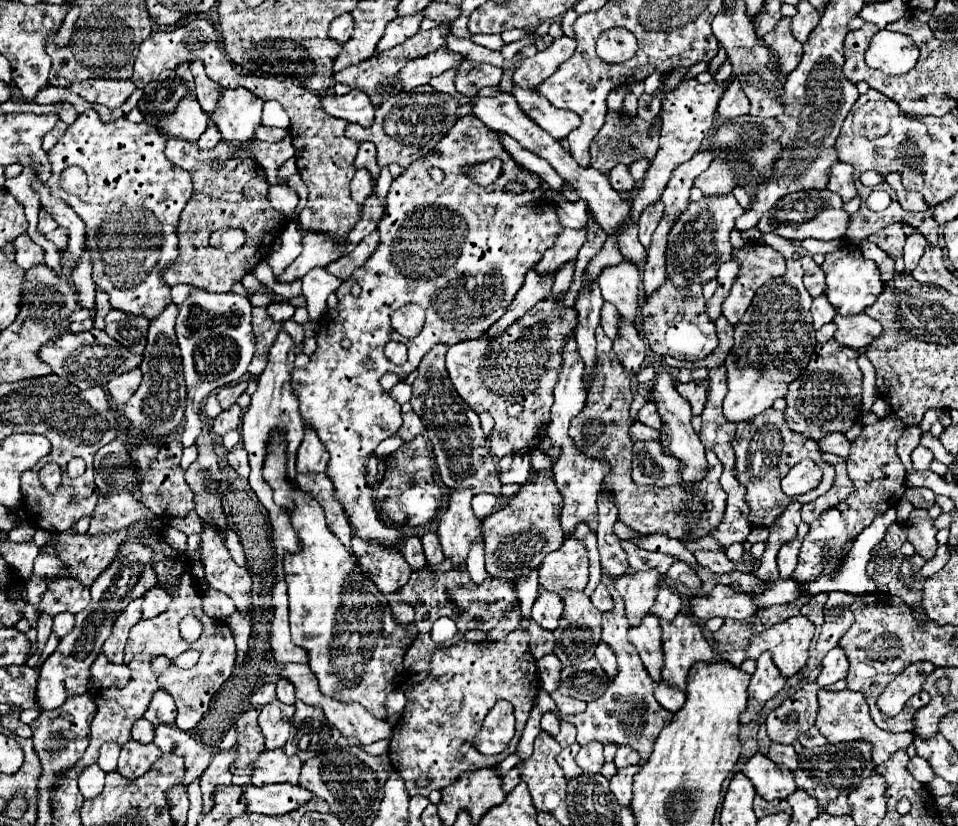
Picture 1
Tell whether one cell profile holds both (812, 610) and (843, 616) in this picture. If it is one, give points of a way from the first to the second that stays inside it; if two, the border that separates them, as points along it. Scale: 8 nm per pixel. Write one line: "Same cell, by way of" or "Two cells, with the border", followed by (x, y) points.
Two cells, with the border (822, 626), (824, 623), (823, 609), (825, 603), (827, 602), (828, 594)

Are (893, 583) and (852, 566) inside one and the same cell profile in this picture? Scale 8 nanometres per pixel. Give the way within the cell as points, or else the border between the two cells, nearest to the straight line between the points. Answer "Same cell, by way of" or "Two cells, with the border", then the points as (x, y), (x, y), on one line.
Two cells, with the border (875, 552), (869, 559), (867, 575), (879, 588)

